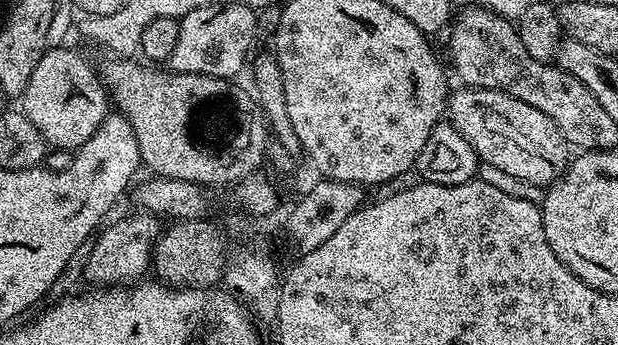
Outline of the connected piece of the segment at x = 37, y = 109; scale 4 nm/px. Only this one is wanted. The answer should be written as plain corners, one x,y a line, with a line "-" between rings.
68,46
52,48
39,58
39,66
31,73
31,82
27,82
19,103
20,111
39,130
46,145
70,150
80,148
92,138
111,108
102,77
98,73
96,76
92,66

